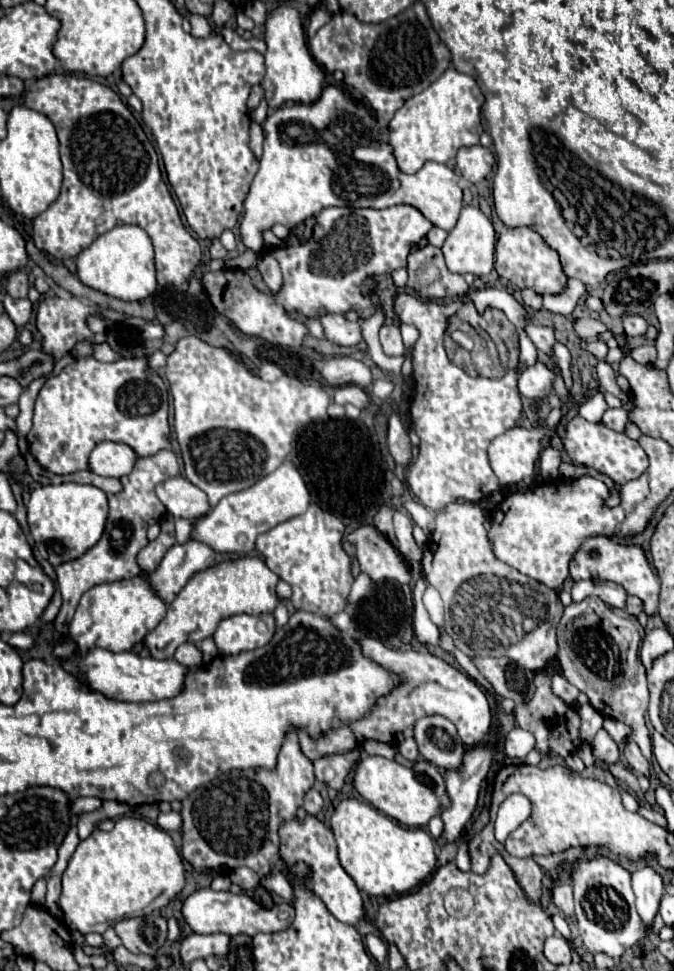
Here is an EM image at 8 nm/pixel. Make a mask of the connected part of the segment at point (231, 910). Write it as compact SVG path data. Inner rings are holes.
M204 887L204 889L194 891L182 903L182 915L194 933L218 933L220 931L226 935L238 935L238 933L256 935L258 931L274 933L274 931L284 931L286 927L290 927L294 919L294 909L292 905L274 905L272 909L264 909L244 893L234 895L230 891L214 891L210 887Z

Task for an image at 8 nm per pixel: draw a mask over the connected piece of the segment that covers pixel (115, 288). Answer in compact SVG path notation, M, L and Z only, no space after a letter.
M118 225L106 231L78 257L78 277L84 285L124 301L140 301L150 297L158 283L154 269L154 249L148 233L138 225Z

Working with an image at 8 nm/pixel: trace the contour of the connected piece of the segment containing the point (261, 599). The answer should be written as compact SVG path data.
M250 555L200 571L180 589L176 599L168 605L166 617L144 637L144 645L154 659L172 659L178 645L188 641L200 643L202 639L212 637L216 625L230 615L272 613L274 607L280 603L274 591L278 581L278 575L272 573L262 559Z

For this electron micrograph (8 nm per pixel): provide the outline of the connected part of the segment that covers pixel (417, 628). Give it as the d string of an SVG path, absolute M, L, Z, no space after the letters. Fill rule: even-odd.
M414 595L414 635L424 645L438 645L438 627L430 621L426 607L422 603L422 595Z

